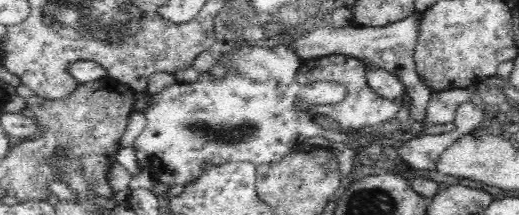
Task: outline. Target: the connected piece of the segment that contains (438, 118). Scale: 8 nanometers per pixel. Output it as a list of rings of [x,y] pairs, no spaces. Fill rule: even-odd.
[[[472,87],[467,89],[449,89],[433,92],[428,102],[427,116],[424,124],[449,124],[456,117],[461,103],[477,100]]]

